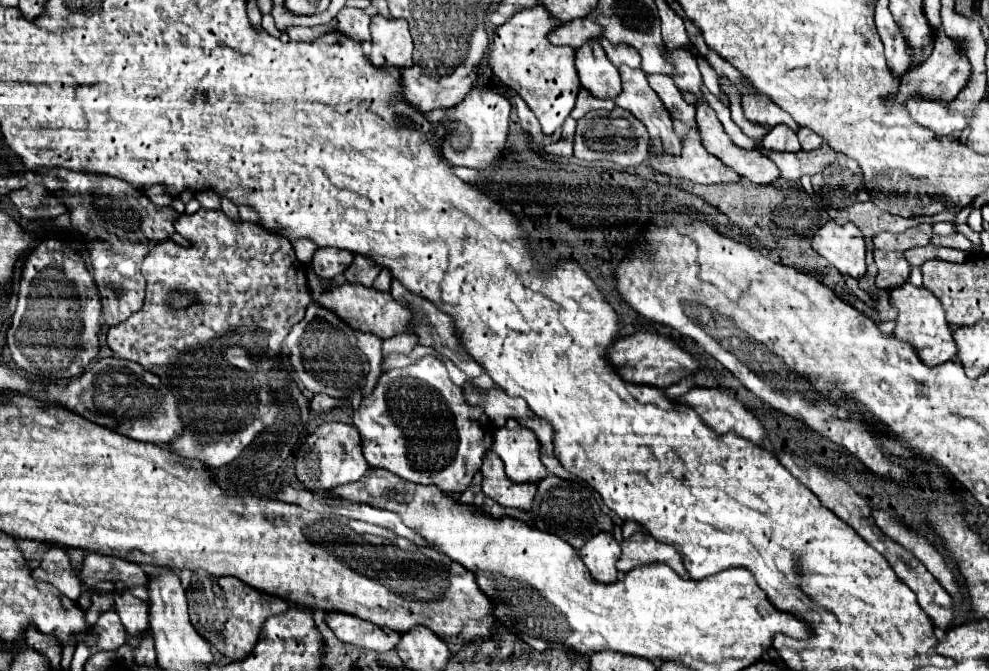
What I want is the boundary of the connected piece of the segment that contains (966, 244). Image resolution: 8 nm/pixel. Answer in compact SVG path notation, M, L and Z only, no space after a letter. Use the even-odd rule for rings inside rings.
M953 234L953 236L933 236L931 244L935 246L949 246L949 248L959 248L969 252L971 250L971 242L963 236L963 234Z

